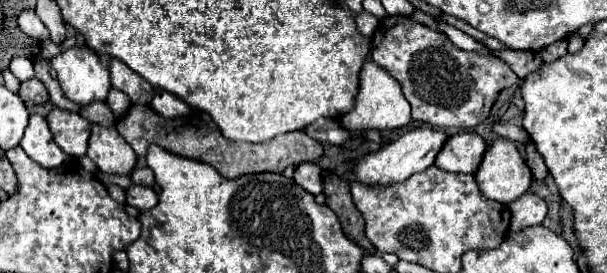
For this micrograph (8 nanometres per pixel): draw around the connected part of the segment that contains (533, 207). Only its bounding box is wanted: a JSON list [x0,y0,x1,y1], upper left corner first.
[511,192,547,232]

